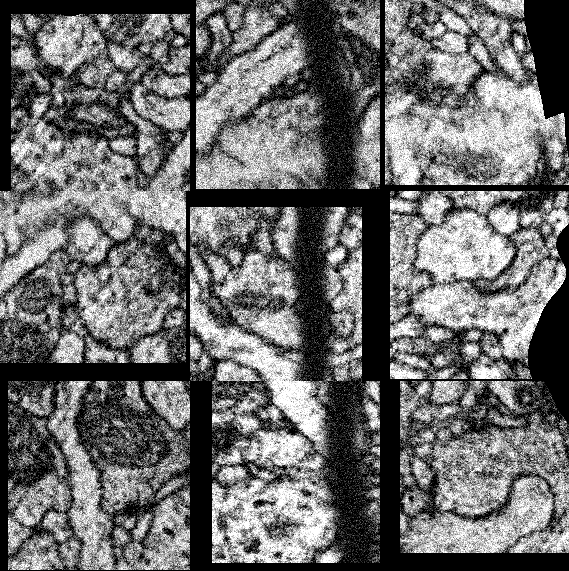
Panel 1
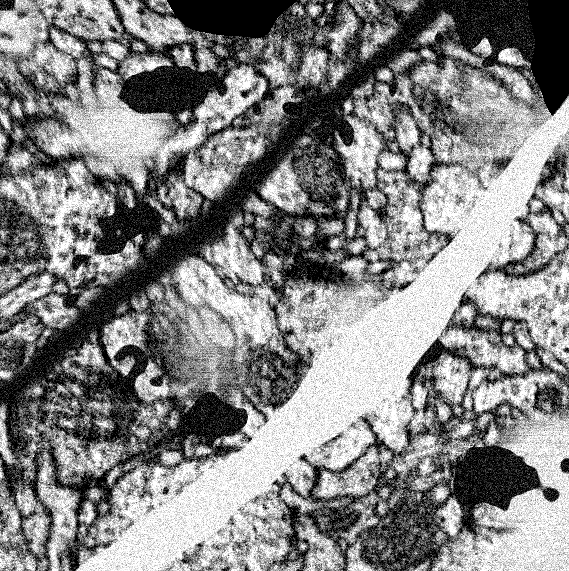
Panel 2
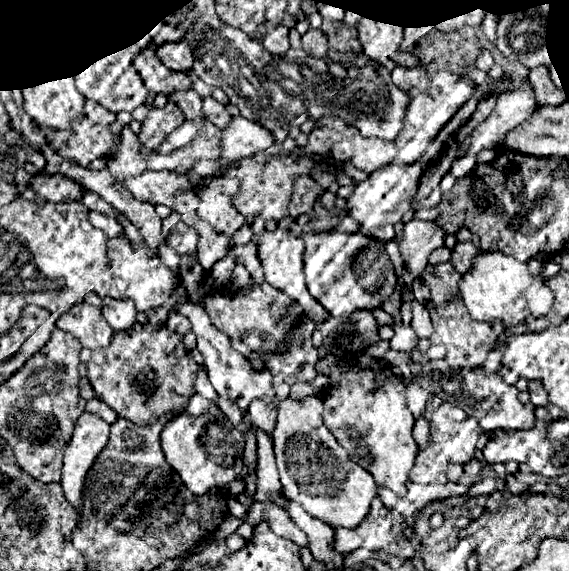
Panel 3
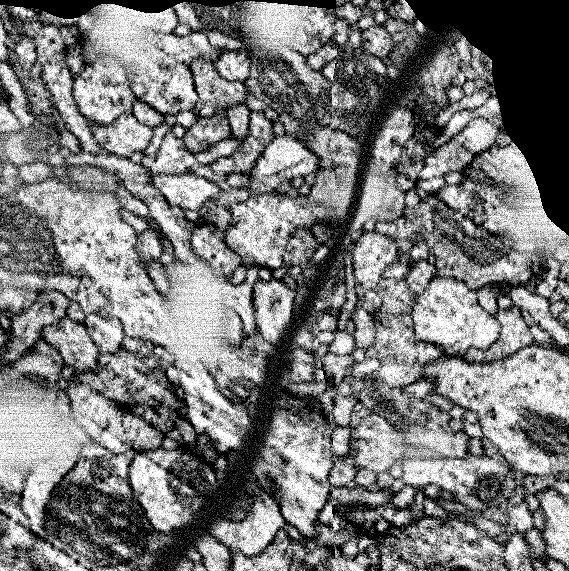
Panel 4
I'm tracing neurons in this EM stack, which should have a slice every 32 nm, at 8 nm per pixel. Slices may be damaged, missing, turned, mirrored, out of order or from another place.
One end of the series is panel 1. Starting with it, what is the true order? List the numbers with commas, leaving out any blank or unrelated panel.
1, 2, 4, 3

